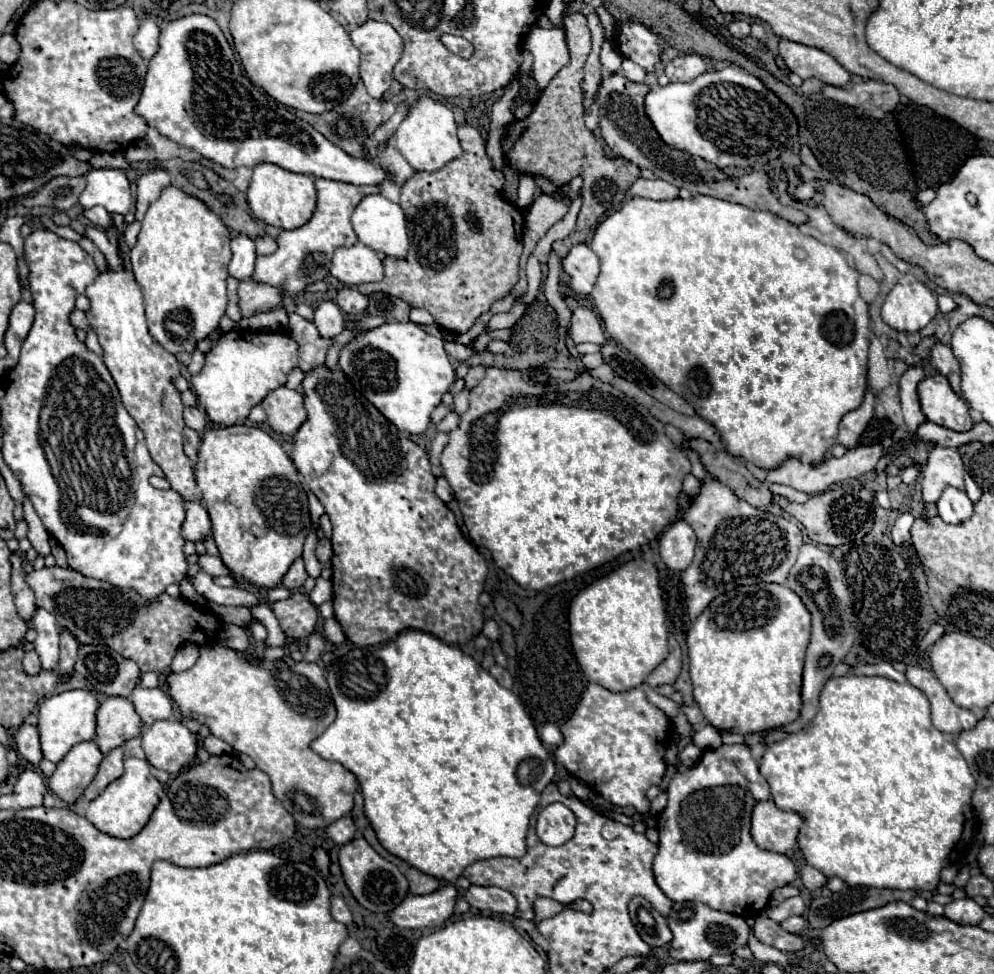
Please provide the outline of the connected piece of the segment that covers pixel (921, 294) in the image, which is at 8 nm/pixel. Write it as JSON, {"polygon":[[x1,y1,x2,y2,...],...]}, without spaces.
{"polygon":[[920,281,894,285,882,303,882,319,898,331,920,331,938,313,936,297]]}

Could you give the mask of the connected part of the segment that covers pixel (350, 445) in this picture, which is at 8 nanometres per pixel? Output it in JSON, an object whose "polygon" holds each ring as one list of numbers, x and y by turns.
{"polygon":[[318,365,316,369,312,369,312,373,304,375,302,381,304,387,304,407,306,407,306,421,300,425,300,429,294,433,292,439,292,463,298,469,298,473,304,477,308,491,312,491,318,501,324,505,326,515,332,521,332,547,334,547,334,557,332,557,332,589,334,589,334,615,338,619,338,623,342,625,346,637,360,647,372,647,372,645,384,645,386,641,394,639,400,631,406,629,418,629,418,631,426,631,432,633,434,637,450,643,450,645,462,645,466,643,472,635,476,635,482,627,482,607,478,603,480,593,484,591,484,581,486,581,486,561,484,557,476,551,476,547,472,543,468,543,462,535,462,531,458,529,456,517,454,513,446,507,444,501,440,501,434,493,434,485,436,485,436,477,430,471,430,461,428,461,428,453,424,453,422,447,418,447,414,441,410,441,408,437,404,437,360,391,356,391,350,383,348,377,344,377,344,373,340,369,330,371,326,365]]}

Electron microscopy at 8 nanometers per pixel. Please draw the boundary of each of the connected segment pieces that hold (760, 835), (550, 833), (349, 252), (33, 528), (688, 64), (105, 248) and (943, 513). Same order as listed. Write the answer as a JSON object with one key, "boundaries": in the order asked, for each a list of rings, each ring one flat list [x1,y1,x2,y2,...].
{"boundaries":[[[760,801,752,811,752,837,760,849,788,853,796,847,802,825,798,813,782,811,772,801]],[[552,803,544,807,538,815,538,837,546,845,564,845,568,839,572,839,576,829,576,815,560,803]],[[356,243,352,247,336,249,332,257,330,273,340,279,344,285,360,285,380,281,384,277,382,257,366,247,364,243]],[[24,499,24,519,28,523,28,541,32,543,32,547,36,549,36,553,40,557,50,555,50,545,48,545,50,535,44,529,40,517,36,515,36,511,34,511,34,507,32,507,32,503,28,499]],[[687,54,677,56,666,65,666,75,672,83,676,81,692,81,698,75,706,71,704,59,697,54]],[[86,231,86,237,108,257,108,261,110,261,110,267,112,269,116,269,118,265,120,265,120,261,118,261,118,255,116,255,116,249,108,243,108,239,104,237,104,233,96,233,96,231]],[[948,487,938,501,938,515,952,525,960,525,972,517,972,501,960,489]]]}

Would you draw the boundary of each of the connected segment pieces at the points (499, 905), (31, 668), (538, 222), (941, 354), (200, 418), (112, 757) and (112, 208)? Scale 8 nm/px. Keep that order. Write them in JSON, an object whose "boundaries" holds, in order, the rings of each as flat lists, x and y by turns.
{"boundaries":[[[472,885,464,893,464,897,472,907,476,907,480,911,490,909,494,913,510,913,510,915,516,913,514,895,500,889,500,887,476,887,476,885]],[[28,651,28,653,24,655,24,671,26,671,28,675,36,675,36,673,40,673,40,669,42,669,42,665,40,665,38,653,36,653,36,651]],[[540,195,530,205,524,217,524,253,520,257,520,267,526,261,526,257,532,253,538,239,544,237,546,231,566,215,566,211,568,211,568,201,560,195,556,197]],[[934,345,930,365,940,371,952,385,956,393,960,393,960,365,948,345]],[[186,407,184,409,184,421,188,427,192,427,198,433,202,433,208,425,208,417,200,407]],[[122,747,110,751,104,761,100,763,100,769,96,773,96,777,90,781,90,785,84,789,82,793,82,801,92,801,96,799,114,779,118,779,122,773,124,773,124,767,122,767,122,761,124,761,124,751]],[[90,169,78,205,82,209,102,205,110,213,126,215,132,207,130,181,126,179,126,173,122,169]]]}

